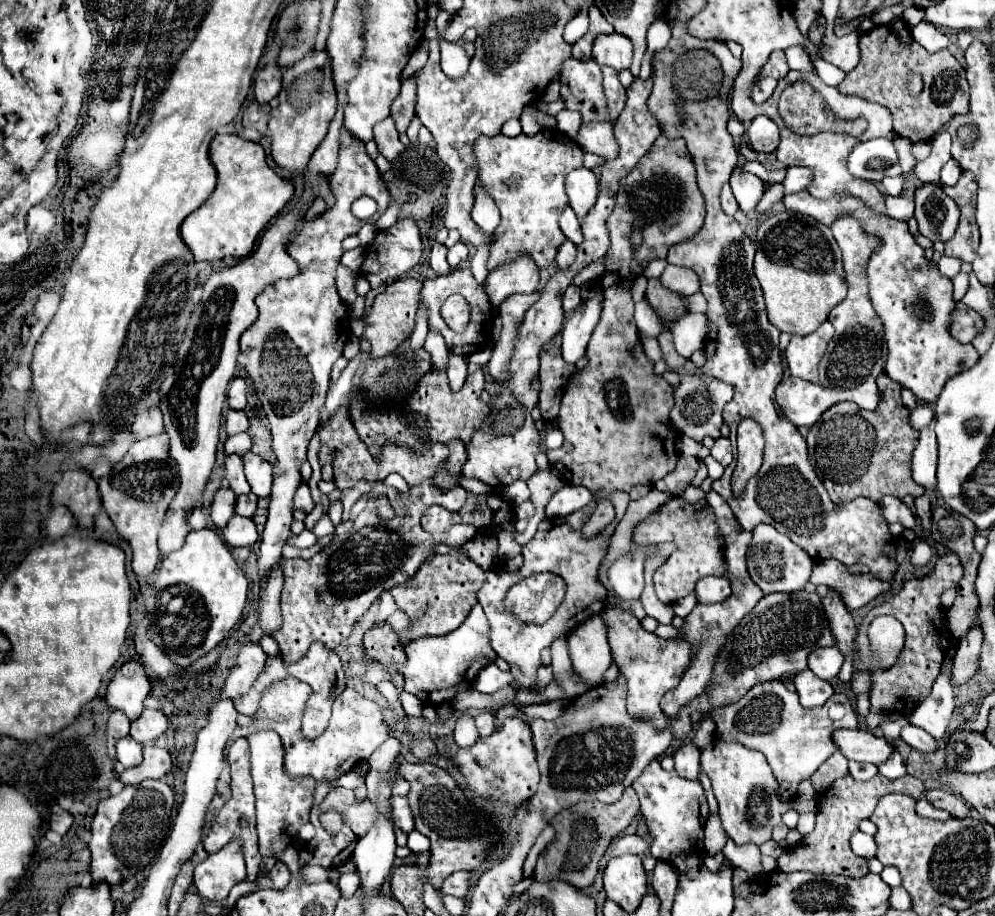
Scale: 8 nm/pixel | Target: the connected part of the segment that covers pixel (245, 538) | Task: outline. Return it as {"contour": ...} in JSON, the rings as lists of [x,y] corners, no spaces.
{"contour":[[[233,515],[227,527],[223,529],[223,539],[229,547],[251,547],[257,543],[259,533],[255,529],[253,519],[243,519],[241,515]]]}

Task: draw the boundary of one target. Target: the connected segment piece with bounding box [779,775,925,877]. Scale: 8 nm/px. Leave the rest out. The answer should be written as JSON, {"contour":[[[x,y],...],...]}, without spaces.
{"contour":[[[851,775],[839,777],[833,781],[833,785],[825,791],[819,793],[817,801],[819,801],[819,813],[817,813],[817,823],[813,833],[805,835],[803,841],[793,849],[783,851],[783,855],[779,857],[779,869],[781,871],[813,871],[813,873],[837,873],[837,875],[849,875],[849,877],[863,877],[869,873],[867,869],[867,861],[855,861],[855,853],[851,851],[849,845],[849,837],[851,833],[859,827],[859,823],[863,819],[869,819],[877,801],[883,795],[889,793],[903,793],[909,795],[913,799],[919,799],[919,795],[923,795],[925,787],[919,779],[905,775],[897,781],[889,781],[883,775],[873,777],[871,781],[857,781]]]}

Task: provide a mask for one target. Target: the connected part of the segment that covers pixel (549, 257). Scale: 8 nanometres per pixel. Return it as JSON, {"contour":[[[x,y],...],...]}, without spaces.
{"contour":[[[541,129],[533,137],[525,133],[517,137],[481,135],[475,141],[473,155],[477,159],[477,181],[487,195],[493,197],[501,213],[487,269],[491,271],[499,263],[523,253],[529,253],[541,269],[551,265],[557,255],[557,247],[565,239],[559,229],[559,215],[567,207],[565,177],[569,171],[583,165],[581,147],[559,129]]]}

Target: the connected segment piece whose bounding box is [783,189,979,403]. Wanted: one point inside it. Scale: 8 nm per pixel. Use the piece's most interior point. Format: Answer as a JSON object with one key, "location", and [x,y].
{"location":[915,302]}

